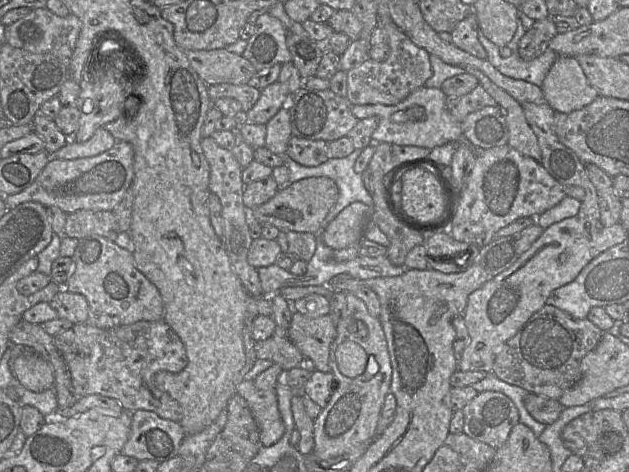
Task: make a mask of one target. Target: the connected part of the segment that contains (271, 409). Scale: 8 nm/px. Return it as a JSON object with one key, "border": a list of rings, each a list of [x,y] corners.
{"border":[[[274,363],[254,380],[243,380],[236,394],[243,397],[253,414],[263,446],[271,446],[284,435],[285,427],[278,408],[276,386],[282,367]]]}

